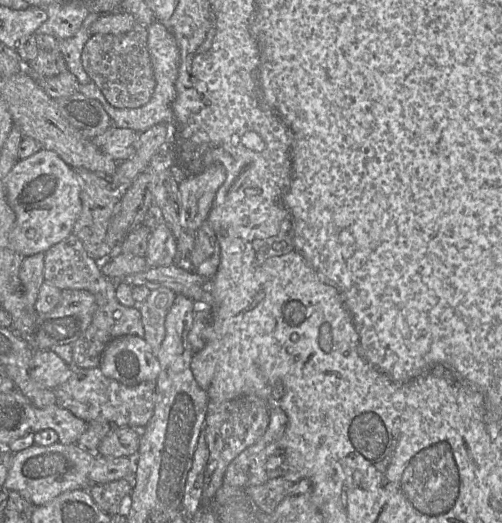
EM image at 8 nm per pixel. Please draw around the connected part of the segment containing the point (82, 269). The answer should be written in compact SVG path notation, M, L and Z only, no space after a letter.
M74 233L50 247L44 254L44 281L60 290L86 290L95 297L96 309L92 321L86 331L72 343L73 368L99 367L102 354L112 340L125 335L144 336L139 308L120 304L115 295L117 282L103 275L100 263L88 255L82 241Z

